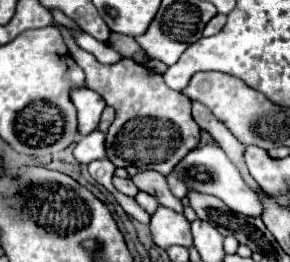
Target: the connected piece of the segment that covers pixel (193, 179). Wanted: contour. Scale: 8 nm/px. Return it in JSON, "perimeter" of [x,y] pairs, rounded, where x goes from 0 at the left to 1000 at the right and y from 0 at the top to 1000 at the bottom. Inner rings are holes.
{"perimeter":[[[697,557],[697,565],[676,565],[662,573],[607,641],[600,656],[621,687],[634,687],[634,702],[655,718],[655,725],[676,725],[676,733],[703,733],[703,740],[731,740],[745,756],[759,756],[793,802],[807,802],[814,817],[834,817],[834,824],[862,824],[862,832],[883,832],[883,824],[903,824],[903,802],[910,802],[910,779],[903,779],[903,748],[862,718],[848,702],[848,687],[834,679],[828,649],[807,641],[807,618],[772,588],[766,565],[752,557]]]}

